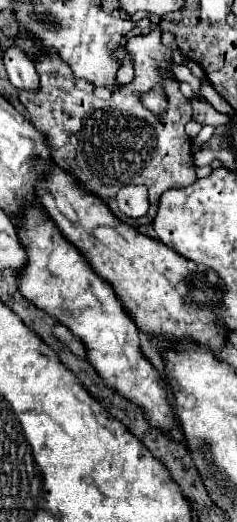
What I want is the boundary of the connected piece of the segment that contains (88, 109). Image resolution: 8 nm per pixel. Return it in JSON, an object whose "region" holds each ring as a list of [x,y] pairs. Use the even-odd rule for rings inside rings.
{"region":[[[151,29],[147,35],[135,35],[127,41],[125,47],[135,65],[135,79],[125,89],[111,95],[111,101],[103,101],[93,95],[93,87],[85,79],[77,79],[67,63],[59,55],[45,53],[45,59],[35,61],[37,75],[41,79],[41,89],[37,93],[21,91],[19,99],[29,111],[31,123],[49,139],[53,161],[57,165],[67,165],[73,161],[85,175],[85,189],[97,195],[111,213],[129,223],[131,227],[153,223],[159,197],[167,189],[179,189],[195,183],[195,165],[193,165],[193,147],[191,139],[185,133],[185,123],[191,121],[191,103],[179,91],[175,79],[163,79],[159,67],[169,73],[171,49],[161,43],[161,29]],[[163,85],[167,93],[167,113],[159,121],[149,109],[141,105],[141,93]],[[125,185],[147,185],[151,209],[141,219],[125,217],[115,201],[119,187]]]}

